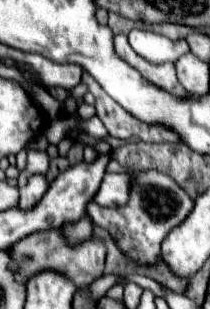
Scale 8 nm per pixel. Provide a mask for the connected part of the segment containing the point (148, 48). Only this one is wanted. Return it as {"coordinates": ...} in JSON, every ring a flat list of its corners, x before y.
{"coordinates":[[132,29,128,34,128,41,131,48,143,56,145,60,153,64,163,64,163,62,175,62,179,56,189,52,187,40,171,40,167,36,159,36,151,31]]}

